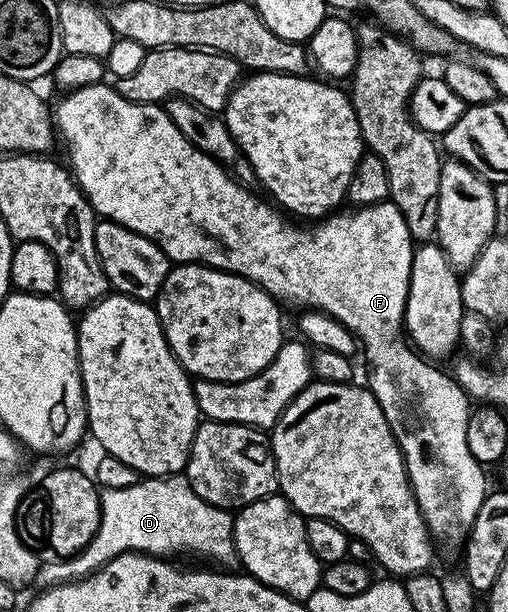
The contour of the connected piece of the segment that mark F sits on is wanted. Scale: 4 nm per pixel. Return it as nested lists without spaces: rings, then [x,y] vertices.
[[[100,82],[66,91],[57,108],[55,104],[56,135],[69,143],[68,167],[94,213],[155,242],[170,261],[204,264],[244,276],[278,301],[305,304],[301,306],[334,316],[348,328],[357,337],[363,356],[365,352],[369,363],[367,387],[379,402],[405,457],[405,472],[430,537],[438,545],[460,549],[469,539],[479,506],[483,506],[487,495],[486,469],[467,446],[469,395],[448,371],[440,372],[437,369],[440,367],[414,351],[403,335],[415,251],[415,241],[407,230],[407,222],[403,222],[403,214],[399,214],[393,203],[386,202],[349,210],[353,212],[342,216],[330,214],[318,219],[314,228],[300,228],[268,199],[260,200],[246,185],[234,177],[233,181],[216,160],[187,142],[161,104],[133,104],[118,94],[116,87],[108,88],[106,84]]]

